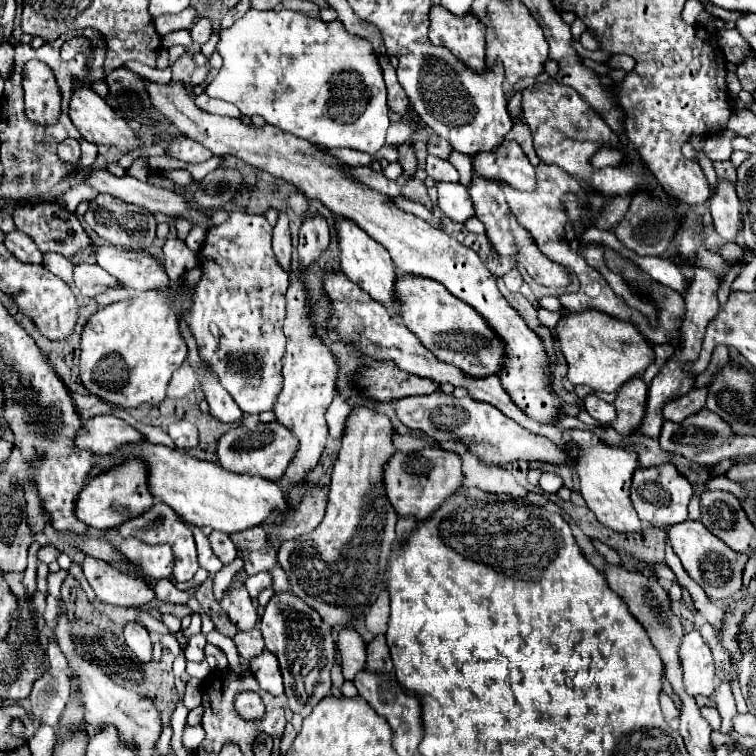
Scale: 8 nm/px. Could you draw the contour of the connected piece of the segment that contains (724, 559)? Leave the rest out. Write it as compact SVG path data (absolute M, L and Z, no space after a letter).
M684 521L668 531L668 541L674 547L674 553L680 557L686 573L706 591L712 601L728 601L742 587L742 571L746 567L748 555L732 551L726 543L714 537L700 521Z

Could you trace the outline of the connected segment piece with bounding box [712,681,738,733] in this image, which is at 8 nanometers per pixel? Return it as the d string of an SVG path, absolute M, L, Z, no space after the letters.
M724 681L724 683L716 689L716 693L714 693L712 699L716 701L718 711L720 711L720 715L722 715L722 729L720 729L720 731L722 731L722 733L730 733L730 731L732 731L732 717L734 717L738 711L736 711L734 695L732 695L732 691L730 691L728 681Z

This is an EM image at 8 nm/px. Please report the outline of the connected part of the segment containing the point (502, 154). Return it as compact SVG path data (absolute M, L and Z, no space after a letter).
M514 141L500 145L496 153L478 153L472 159L480 177L502 179L521 191L533 191L536 187L534 167L530 165L522 147Z

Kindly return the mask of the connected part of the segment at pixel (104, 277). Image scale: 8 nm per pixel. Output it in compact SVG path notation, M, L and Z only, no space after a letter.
M80 263L74 265L74 285L80 289L80 293L88 293L88 297L96 297L98 293L116 289L118 281L98 265Z

